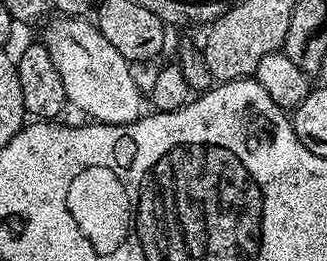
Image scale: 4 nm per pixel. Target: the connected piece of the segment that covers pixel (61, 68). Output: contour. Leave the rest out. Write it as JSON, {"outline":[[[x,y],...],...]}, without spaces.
{"outline":[[[61,16],[45,30],[42,43],[63,81],[66,101],[102,124],[129,124],[140,119],[141,94],[130,70],[130,63],[86,19]]]}

